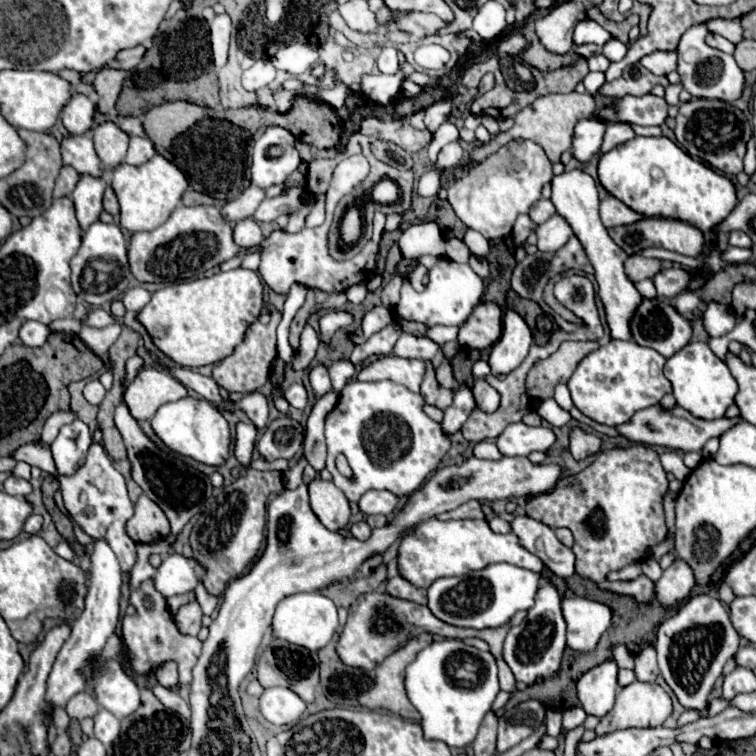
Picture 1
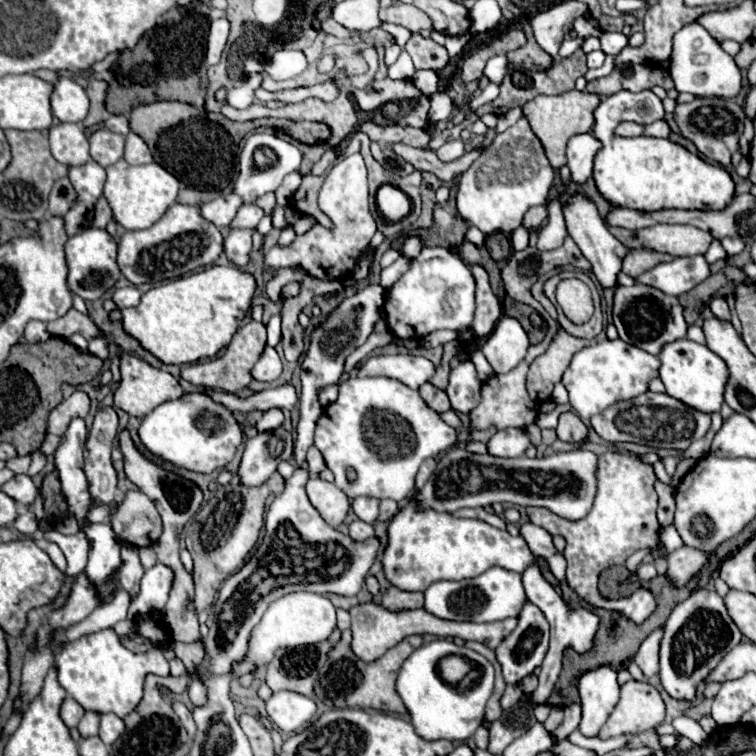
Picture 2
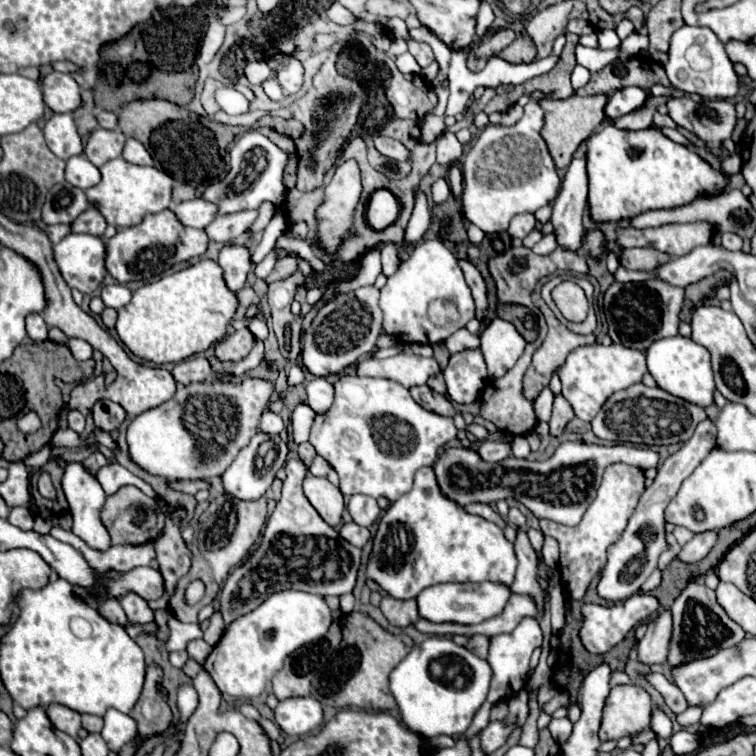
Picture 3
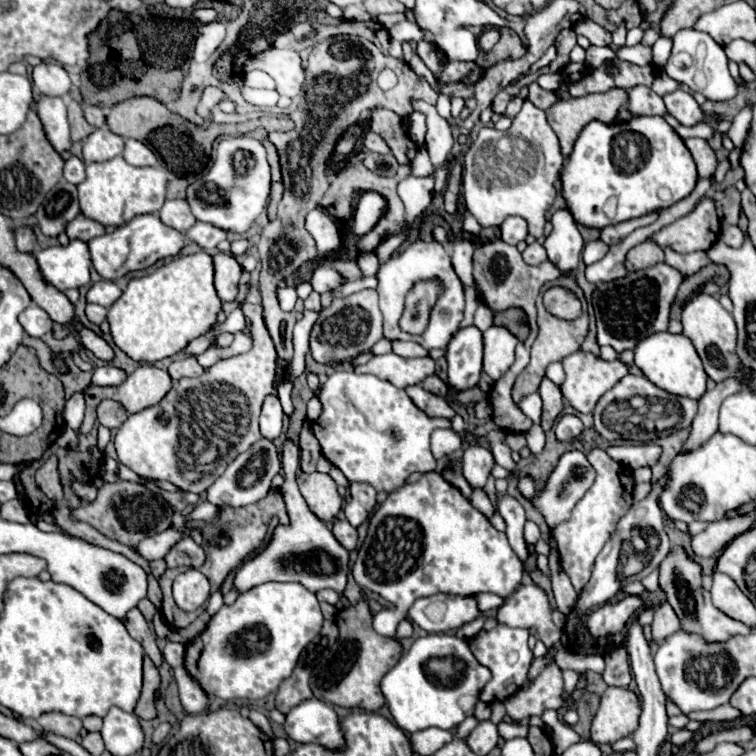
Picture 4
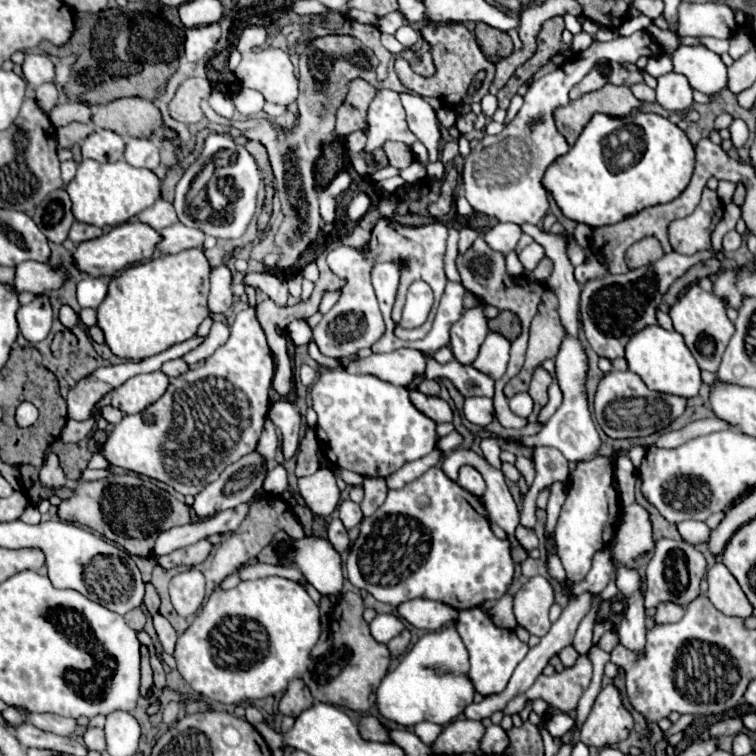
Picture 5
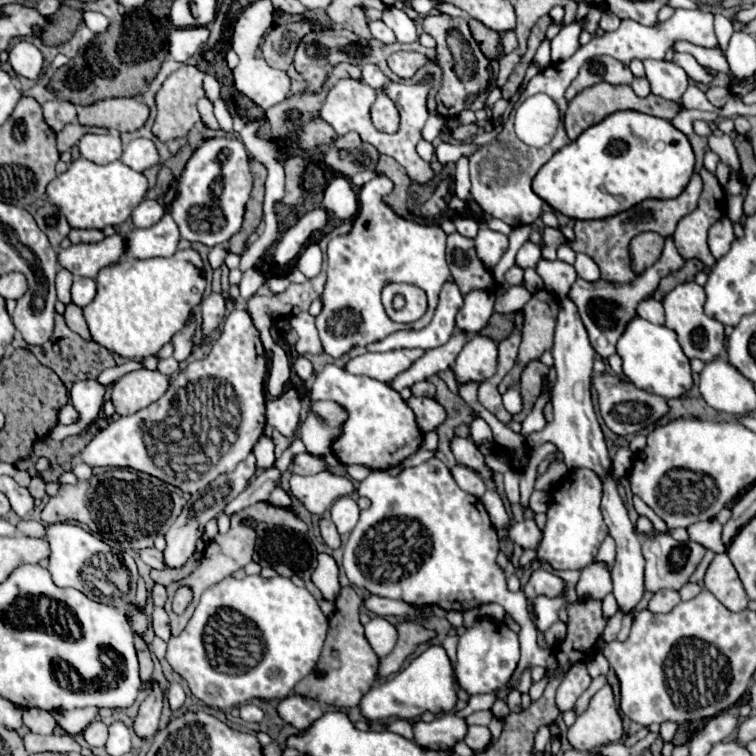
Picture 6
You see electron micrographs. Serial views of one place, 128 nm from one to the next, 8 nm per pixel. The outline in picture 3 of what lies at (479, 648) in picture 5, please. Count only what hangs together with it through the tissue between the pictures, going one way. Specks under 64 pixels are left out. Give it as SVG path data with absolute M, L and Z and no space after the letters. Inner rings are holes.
M526 616L516 628L514 632L510 634L498 634L498 636L492 636L490 638L490 654L488 654L488 664L492 666L492 684L490 684L490 692L488 692L488 698L486 702L480 706L480 710L476 712L470 728L464 732L464 738L466 740L472 740L476 734L480 734L488 724L490 724L490 708L504 700L504 698L510 698L514 696L518 690L524 688L526 680L528 680L528 672L530 672L530 658L532 658L532 652L536 648L542 646L542 630L540 630L540 624L536 618L532 616Z

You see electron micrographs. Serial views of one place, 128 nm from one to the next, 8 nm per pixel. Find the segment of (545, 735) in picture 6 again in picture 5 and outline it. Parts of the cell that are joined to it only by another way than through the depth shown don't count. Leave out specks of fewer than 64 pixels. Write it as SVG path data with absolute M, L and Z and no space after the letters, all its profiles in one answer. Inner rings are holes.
M552 714L546 720L546 728L554 738L564 736L572 726L574 726L574 718L568 714Z

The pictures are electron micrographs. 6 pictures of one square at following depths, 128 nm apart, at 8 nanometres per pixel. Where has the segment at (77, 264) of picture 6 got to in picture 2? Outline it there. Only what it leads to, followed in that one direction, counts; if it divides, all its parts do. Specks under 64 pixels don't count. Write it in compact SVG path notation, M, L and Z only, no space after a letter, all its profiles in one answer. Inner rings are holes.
M172 204L166 214L146 230L126 232L118 242L118 266L132 284L182 278L198 268L212 266L224 252L224 238L214 224L200 216L198 206Z

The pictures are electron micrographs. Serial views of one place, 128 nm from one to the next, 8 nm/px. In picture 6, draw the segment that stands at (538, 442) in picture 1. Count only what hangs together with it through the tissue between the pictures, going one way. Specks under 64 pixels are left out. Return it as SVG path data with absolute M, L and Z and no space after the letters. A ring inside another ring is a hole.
M454 466L452 468L452 476L454 476L454 480L458 482L458 486L462 490L466 490L468 494L472 494L476 498L480 498L484 494L484 490L486 490L486 486L480 480L480 476L474 470L466 468L466 466Z

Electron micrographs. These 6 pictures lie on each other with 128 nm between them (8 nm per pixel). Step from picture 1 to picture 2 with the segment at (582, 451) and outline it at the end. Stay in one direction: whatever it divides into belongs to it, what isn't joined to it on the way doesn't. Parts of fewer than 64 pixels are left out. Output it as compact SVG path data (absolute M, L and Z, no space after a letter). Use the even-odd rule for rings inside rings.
M564 412L560 416L556 432L562 442L582 442L588 438L588 426L574 412Z

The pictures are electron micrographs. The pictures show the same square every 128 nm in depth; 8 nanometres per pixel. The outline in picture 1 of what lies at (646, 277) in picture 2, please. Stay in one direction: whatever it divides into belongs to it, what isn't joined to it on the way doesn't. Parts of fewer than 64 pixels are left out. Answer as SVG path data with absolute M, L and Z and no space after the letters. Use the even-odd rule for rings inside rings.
M668 268L668 270L660 270L654 276L654 286L658 290L658 296L674 298L682 290L686 290L688 280L690 280L690 272L684 272L680 268Z

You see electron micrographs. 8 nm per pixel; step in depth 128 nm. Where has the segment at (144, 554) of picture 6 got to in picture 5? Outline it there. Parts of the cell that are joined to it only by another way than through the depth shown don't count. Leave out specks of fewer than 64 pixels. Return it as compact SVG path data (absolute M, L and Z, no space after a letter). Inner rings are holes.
M200 540L200 542L196 542L196 544L190 544L188 548L180 548L180 550L176 550L176 552L170 552L170 554L166 554L166 556L160 556L158 558L158 564L162 566L162 568L174 568L174 566L198 566L198 564L202 564L204 560L206 560L206 556L208 556L208 552L210 552L210 542L208 540Z

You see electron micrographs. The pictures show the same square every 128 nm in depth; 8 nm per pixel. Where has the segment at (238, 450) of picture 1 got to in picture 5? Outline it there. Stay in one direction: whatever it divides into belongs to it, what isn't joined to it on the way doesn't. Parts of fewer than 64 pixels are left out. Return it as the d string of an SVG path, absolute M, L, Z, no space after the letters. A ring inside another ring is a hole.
M266 418L266 424L264 424L264 430L262 430L262 436L260 436L260 442L258 442L256 450L258 450L266 460L274 460L276 448L278 448L276 426L272 424L272 420L268 420L268 418Z

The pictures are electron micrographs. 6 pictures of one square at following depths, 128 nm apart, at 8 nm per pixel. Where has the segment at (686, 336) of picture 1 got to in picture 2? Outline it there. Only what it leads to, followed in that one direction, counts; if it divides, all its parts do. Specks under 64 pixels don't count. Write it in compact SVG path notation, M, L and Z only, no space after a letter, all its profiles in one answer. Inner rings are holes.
M636 284L636 286L620 286L614 292L614 312L612 322L620 332L620 340L634 344L650 354L660 354L664 344L686 338L688 324L682 316L682 306L676 296L668 296L652 286Z

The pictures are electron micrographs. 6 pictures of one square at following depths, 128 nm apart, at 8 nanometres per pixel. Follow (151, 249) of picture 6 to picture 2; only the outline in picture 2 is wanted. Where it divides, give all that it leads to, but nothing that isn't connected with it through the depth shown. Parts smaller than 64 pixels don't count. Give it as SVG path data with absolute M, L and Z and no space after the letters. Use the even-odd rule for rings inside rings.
M244 204L238 210L238 216L230 224L230 228L256 228L262 216L264 216L264 210L260 206L256 206L256 204Z

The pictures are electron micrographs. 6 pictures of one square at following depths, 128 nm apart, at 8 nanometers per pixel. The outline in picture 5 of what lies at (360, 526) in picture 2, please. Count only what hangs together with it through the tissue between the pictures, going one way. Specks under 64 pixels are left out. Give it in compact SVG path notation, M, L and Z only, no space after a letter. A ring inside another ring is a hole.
M340 518L330 520L330 526L328 526L328 540L332 542L332 546L334 546L340 554L348 552L350 538L348 538L348 530L344 528L344 524L342 524Z

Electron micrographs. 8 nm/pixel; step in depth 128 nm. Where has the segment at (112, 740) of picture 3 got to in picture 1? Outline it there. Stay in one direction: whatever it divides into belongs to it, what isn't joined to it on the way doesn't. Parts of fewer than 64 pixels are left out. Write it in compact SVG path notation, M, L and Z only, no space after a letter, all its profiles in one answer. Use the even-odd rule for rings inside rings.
M100 710L94 716L94 736L104 744L112 744L112 740L116 740L116 736L120 734L120 720L116 716L112 716L108 710Z

